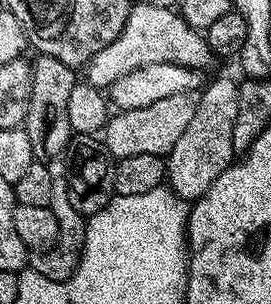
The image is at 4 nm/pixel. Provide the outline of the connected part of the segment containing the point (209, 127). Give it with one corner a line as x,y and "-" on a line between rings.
217,77
206,84
196,98
195,115
187,123
187,131
179,135
175,147
167,154
167,185
178,197
190,203
208,193
211,183
235,160
233,136
235,115
239,115
238,82
229,77

